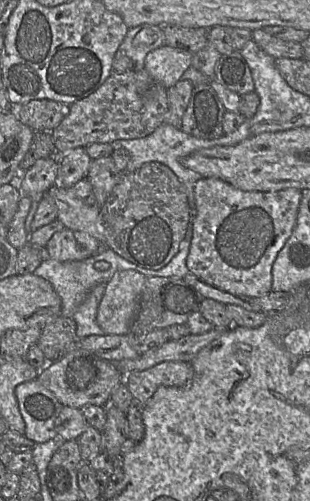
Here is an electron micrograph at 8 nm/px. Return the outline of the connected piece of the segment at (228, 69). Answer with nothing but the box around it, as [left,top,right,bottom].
[214,50,254,96]

